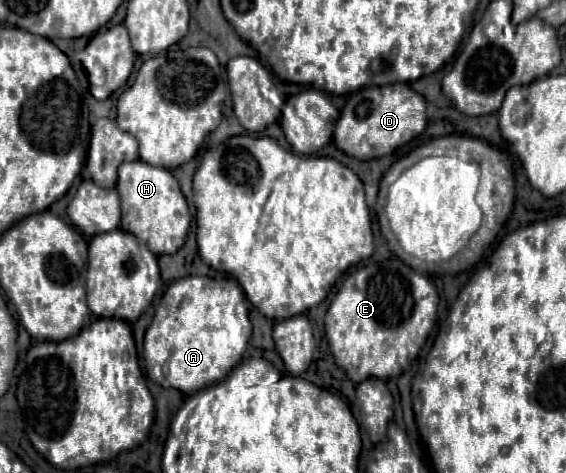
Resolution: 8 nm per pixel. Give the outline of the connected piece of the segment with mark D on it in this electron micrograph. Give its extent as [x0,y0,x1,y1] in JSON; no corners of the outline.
[334,83,426,161]

